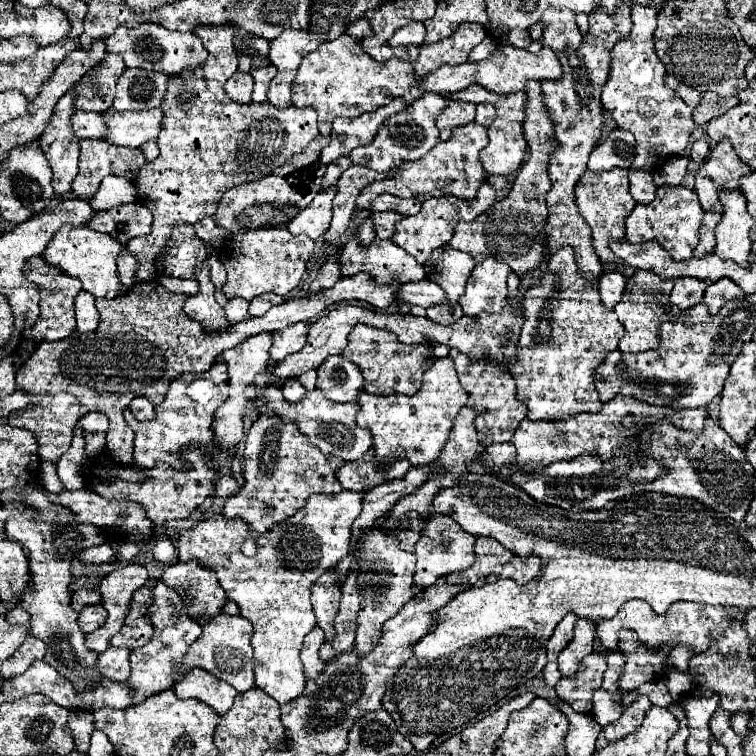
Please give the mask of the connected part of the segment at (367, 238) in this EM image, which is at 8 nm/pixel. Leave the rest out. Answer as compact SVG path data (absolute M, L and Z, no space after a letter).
M366 219L366 221L358 227L356 237L360 239L360 243L362 243L364 247L366 247L368 243L372 243L372 237L376 237L376 233L374 233L374 229L372 229L372 221L370 221L370 219Z

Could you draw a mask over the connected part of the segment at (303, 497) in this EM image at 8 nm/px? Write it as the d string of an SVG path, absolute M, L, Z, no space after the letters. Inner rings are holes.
M258 417L246 437L244 487L236 497L226 499L222 509L226 519L242 519L252 531L242 543L242 553L248 557L256 555L256 539L302 509L310 495L340 493L342 487L336 481L336 471L342 465L340 457L328 457L320 449L312 449L296 425L284 425L280 417Z

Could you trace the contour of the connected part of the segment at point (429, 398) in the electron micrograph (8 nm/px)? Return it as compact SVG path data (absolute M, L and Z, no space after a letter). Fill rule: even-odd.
M436 359L436 363L424 373L422 387L416 395L368 395L358 397L360 411L356 415L358 427L366 427L372 433L372 447L378 457L408 459L414 467L428 465L438 459L442 447L448 441L452 421L456 413L466 405L468 393L462 389L452 359Z

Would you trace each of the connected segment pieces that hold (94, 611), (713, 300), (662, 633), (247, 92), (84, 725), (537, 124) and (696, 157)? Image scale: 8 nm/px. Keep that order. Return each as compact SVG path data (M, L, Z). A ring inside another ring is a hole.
M96 603L96 605L86 605L80 613L78 613L78 625L84 633L92 633L98 627L102 627L106 623L106 609Z
M728 279L710 283L704 293L704 303L708 305L710 313L718 313L722 309L722 305L732 299L744 299L744 293L734 281L728 281Z
M632 599L632 601L622 605L622 609L616 613L616 617L612 617L610 621L600 621L600 625L596 625L596 631L598 631L598 639L600 639L602 647L608 649L608 651L618 649L618 631L624 629L624 627L634 629L638 633L640 641L644 641L648 647L660 647L660 643L666 643L666 641L678 637L680 643L670 653L668 669L688 671L690 657L704 651L704 649L708 649L708 645L712 643L710 641L712 629L726 629L728 625L730 625L730 617L728 617L724 607L712 607L712 605L704 605L704 603L680 601L680 603L670 605L664 615L656 615L648 603L644 603L640 599Z
M236 71L224 85L228 97L232 101L238 101L238 103L250 103L250 97L252 97L252 75L250 73L240 73Z
M70 711L68 727L72 729L72 735L74 735L74 751L86 755L88 753L88 747L90 747L90 735L94 731L92 713Z
M528 81L526 83L526 119L524 119L524 139L528 141L530 157L526 163L518 169L516 181L510 189L510 193L494 203L488 211L480 213L470 223L458 223L456 233L450 241L452 247L470 253L476 261L484 261L488 255L496 257L496 261L506 263L518 277L524 277L528 271L534 271L546 253L546 235L544 235L544 223L548 219L546 209L546 193L550 191L551 181L548 177L548 159L552 157L556 149L554 141L554 129L552 121L548 117L548 111L544 109L544 99L540 97L540 81Z
M698 139L692 143L692 151L690 151L690 157L692 161L704 161L710 153L710 145L706 139Z

